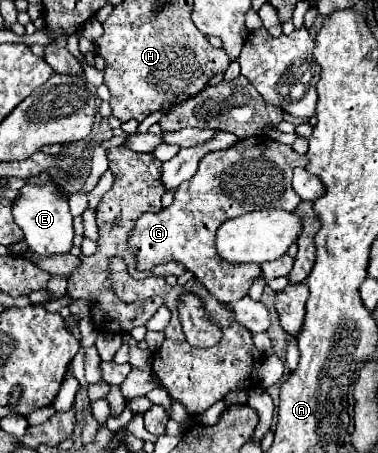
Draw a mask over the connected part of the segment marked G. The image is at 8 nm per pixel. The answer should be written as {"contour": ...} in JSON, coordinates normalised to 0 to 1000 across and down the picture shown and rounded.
{"contour":[[[706,298],[638,307],[606,329],[548,338],[526,355],[521,382],[500,400],[484,400],[474,408],[463,439],[447,457],[426,461],[421,470],[389,466],[357,488],[357,497],[341,514],[341,528],[336,528],[336,550],[341,550],[341,558],[357,563],[362,598],[394,598],[410,585],[463,576],[463,581],[484,581],[500,598],[511,598],[516,616],[532,620],[548,634],[548,642],[585,669],[606,669],[606,664],[627,664],[627,660],[648,656],[653,638],[664,634],[664,620],[690,603],[690,594],[685,594],[685,585],[595,589],[595,581],[585,581],[585,572],[574,572],[574,558],[569,558],[569,510],[590,488],[616,483],[643,470],[664,470],[664,466],[685,466],[685,461],[775,466],[796,448],[796,439],[791,439],[791,430],[780,430],[780,422],[770,413],[770,386],[775,386],[780,369],[802,369],[802,364],[807,364],[807,342],[791,342],[786,333],[775,333],[770,320],[722,311]]]}

